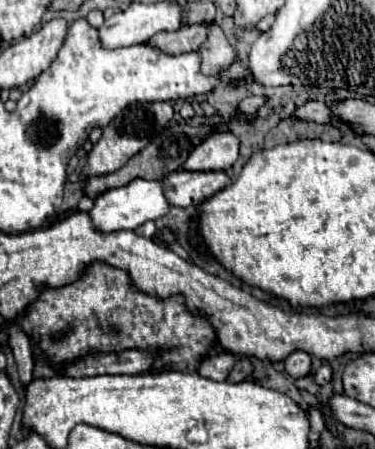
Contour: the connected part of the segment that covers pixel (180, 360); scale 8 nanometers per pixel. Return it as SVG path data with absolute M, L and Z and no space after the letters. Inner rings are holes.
M93 264L85 272L85 276L79 278L75 284L69 284L63 288L45 288L41 292L41 296L27 310L29 310L29 314L19 316L17 320L23 328L23 332L29 334L33 342L39 340L39 346L43 348L43 352L51 364L75 360L89 352L117 352L123 348L159 348L159 350L163 350L163 354L155 362L151 372L163 372L163 370L191 372L201 364L201 360L207 356L211 344L215 342L213 328L203 318L191 316L185 310L181 296L171 296L161 302L153 296L133 292L127 272L111 268L107 264ZM61 330L65 332L63 338L59 338Z

